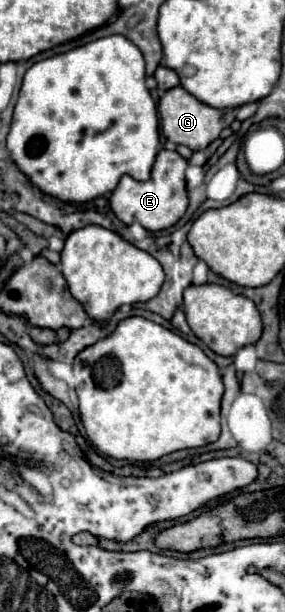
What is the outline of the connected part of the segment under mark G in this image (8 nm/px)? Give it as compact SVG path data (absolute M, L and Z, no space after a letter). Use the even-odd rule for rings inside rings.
M181 85L169 89L159 99L159 115L161 115L161 127L163 127L165 139L169 139L173 143L179 143L179 145L187 145L193 151L205 149L235 119L235 111L231 107L227 107L227 109L209 107L209 105L201 103L197 97L193 97L191 93L187 93Z

